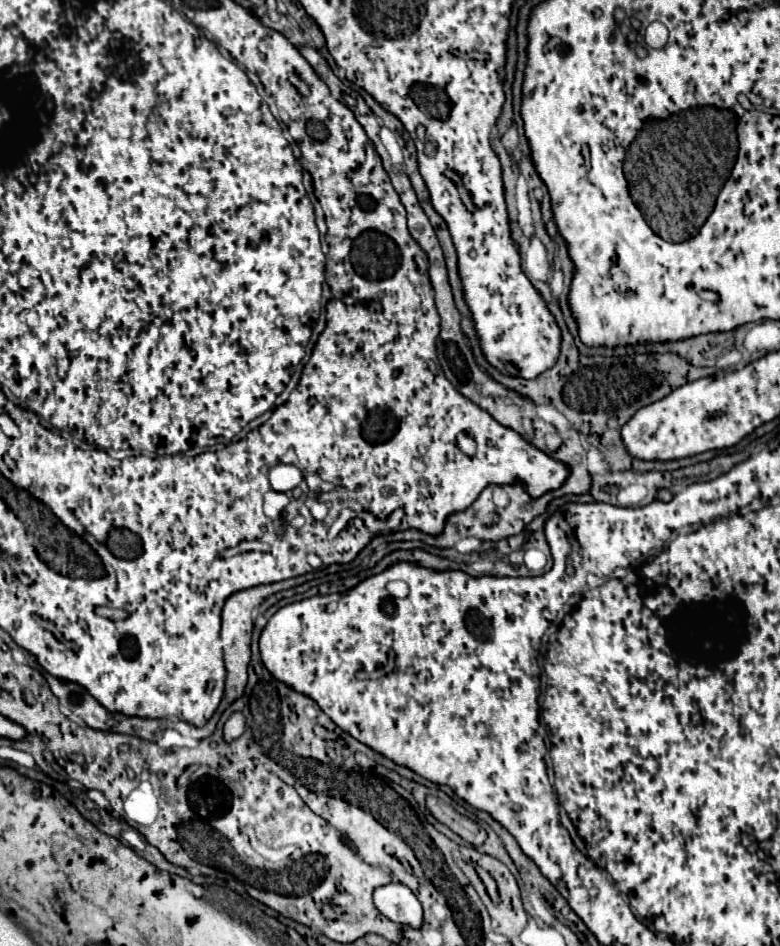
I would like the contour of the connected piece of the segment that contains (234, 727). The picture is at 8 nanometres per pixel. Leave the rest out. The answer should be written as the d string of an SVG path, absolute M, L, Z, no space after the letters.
M233 712L223 726L223 742L233 742L245 732L245 716L241 712Z

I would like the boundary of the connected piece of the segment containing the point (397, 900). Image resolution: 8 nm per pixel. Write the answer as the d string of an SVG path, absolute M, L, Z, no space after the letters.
M385 884L373 892L373 902L387 918L399 924L421 926L423 910L417 896L403 884Z

